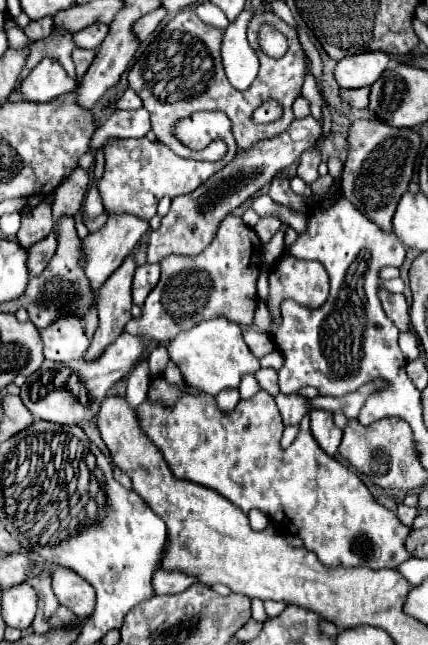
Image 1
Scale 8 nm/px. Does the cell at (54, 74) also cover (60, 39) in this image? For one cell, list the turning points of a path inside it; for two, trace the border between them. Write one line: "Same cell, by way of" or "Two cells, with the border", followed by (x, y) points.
Two cells, with the border (20, 90), (26, 75), (29, 75), (31, 70), (43, 58), (56, 60), (63, 66), (65, 72), (70, 77), (76, 79)

